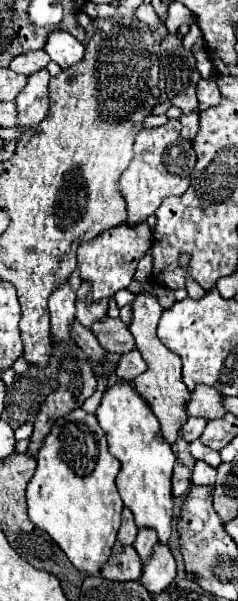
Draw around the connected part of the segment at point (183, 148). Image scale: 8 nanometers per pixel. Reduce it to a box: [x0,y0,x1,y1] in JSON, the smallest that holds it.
[119,120,195,226]

